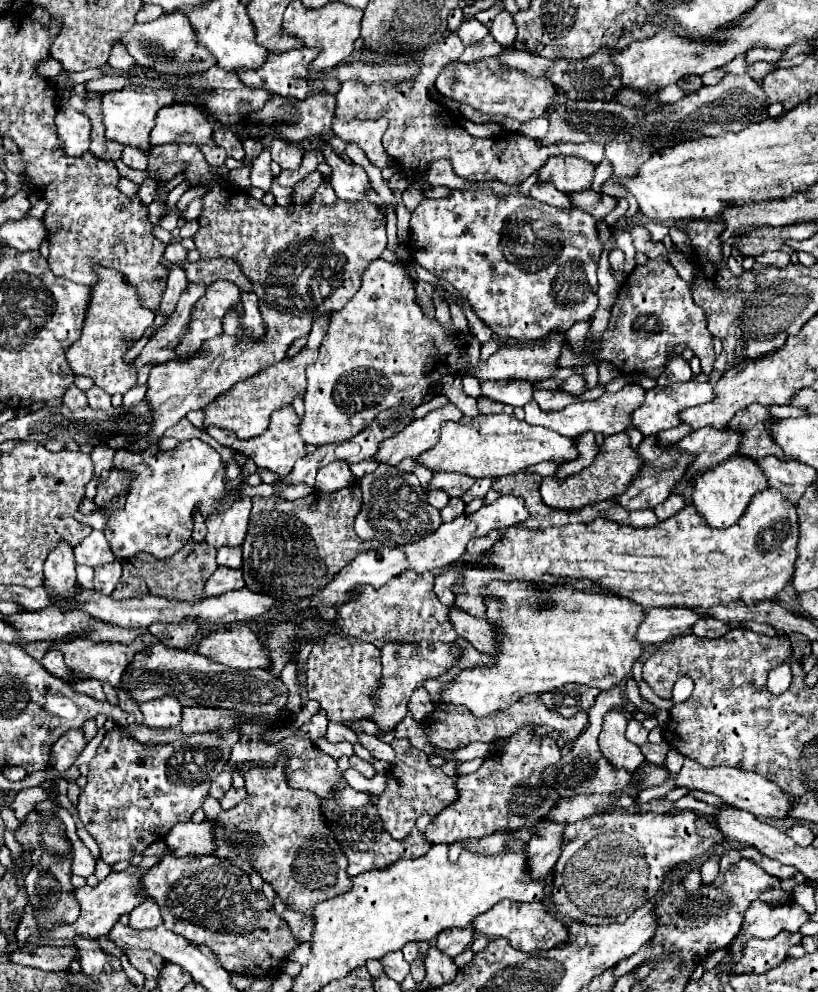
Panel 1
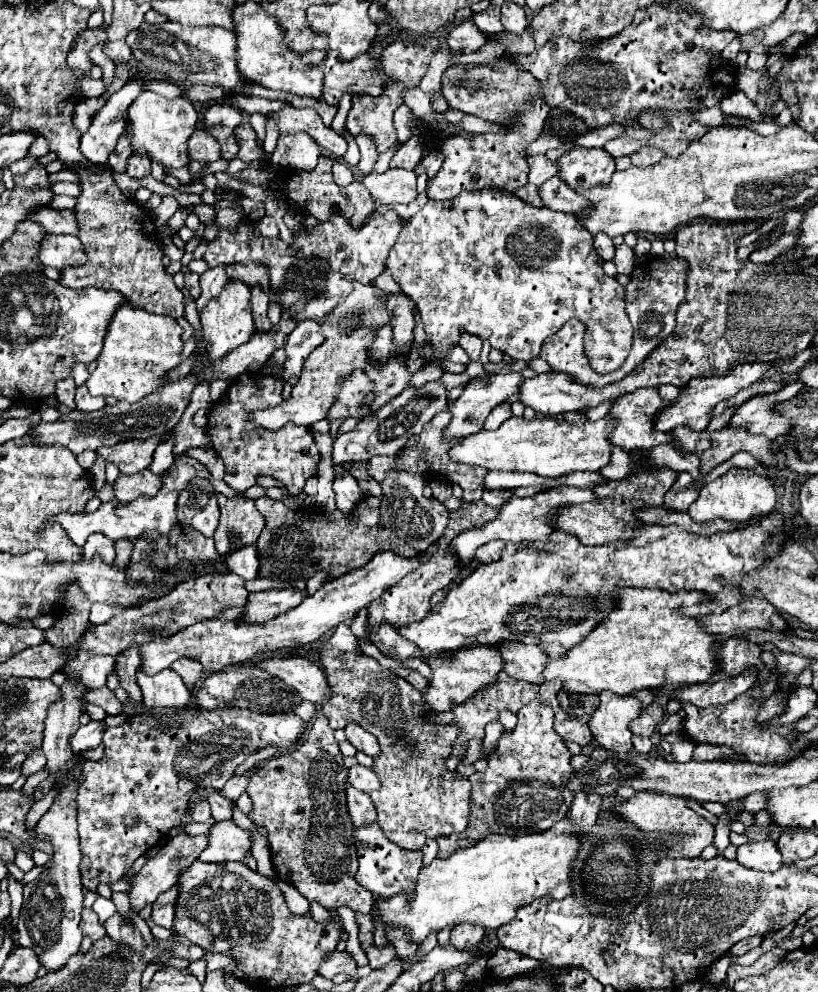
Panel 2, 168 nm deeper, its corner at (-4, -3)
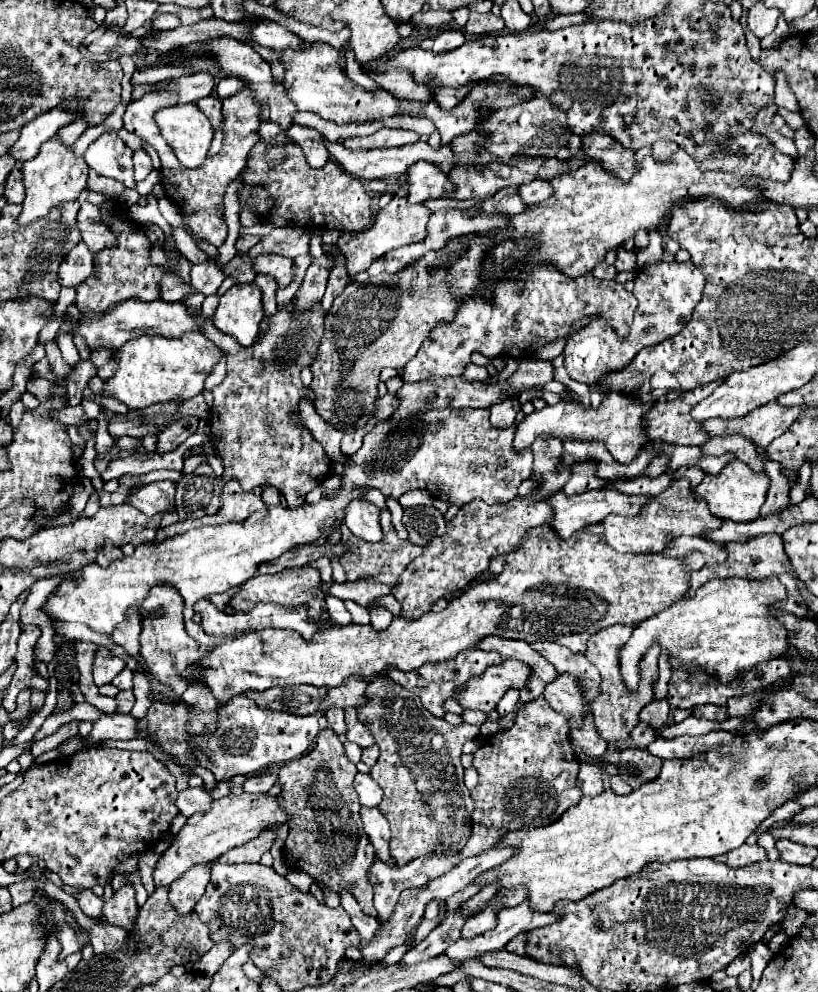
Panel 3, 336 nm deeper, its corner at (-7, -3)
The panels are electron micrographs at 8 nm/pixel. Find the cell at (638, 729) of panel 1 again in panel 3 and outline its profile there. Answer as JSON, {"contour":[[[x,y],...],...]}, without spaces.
{"contour":[[[655,699],[649,705],[645,705],[641,709],[641,713],[639,713],[639,719],[645,725],[649,725],[651,729],[655,729],[655,731],[663,729],[665,723],[667,723],[667,719],[669,719],[669,703],[667,703],[667,699],[663,699],[663,701]]]}

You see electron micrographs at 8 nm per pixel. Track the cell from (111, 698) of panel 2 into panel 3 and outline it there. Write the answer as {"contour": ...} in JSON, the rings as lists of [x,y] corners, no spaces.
{"contour":[[[121,691],[117,693],[115,697],[115,703],[117,703],[117,713],[129,713],[133,703],[135,703],[135,697],[133,697],[133,691]]]}

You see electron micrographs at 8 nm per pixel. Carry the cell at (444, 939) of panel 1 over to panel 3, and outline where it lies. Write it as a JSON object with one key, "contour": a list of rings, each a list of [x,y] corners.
{"contour":[[[485,907],[483,911],[479,911],[477,915],[469,917],[461,929],[461,939],[473,939],[475,935],[481,935],[487,929],[493,929],[497,923],[497,915],[495,911],[491,911],[491,907]]]}

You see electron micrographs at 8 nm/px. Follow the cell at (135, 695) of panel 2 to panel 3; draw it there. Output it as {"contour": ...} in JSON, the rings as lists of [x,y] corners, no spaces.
{"contour":[[[129,611],[127,615],[127,623],[123,623],[123,627],[117,627],[111,633],[111,639],[121,645],[135,661],[139,661],[139,635],[141,635],[141,619],[137,615],[137,611]]]}

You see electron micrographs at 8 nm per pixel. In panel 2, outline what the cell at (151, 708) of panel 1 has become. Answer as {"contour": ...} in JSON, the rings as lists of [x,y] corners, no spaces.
{"contour":[[[138,669],[136,679],[144,695],[144,705],[154,713],[176,713],[190,701],[190,691],[174,671],[144,675],[144,671]]]}

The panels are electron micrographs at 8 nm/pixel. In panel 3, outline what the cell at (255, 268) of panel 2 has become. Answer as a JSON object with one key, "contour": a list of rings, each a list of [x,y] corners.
{"contour":[[[259,255],[253,261],[253,269],[257,273],[271,275],[279,287],[287,287],[291,283],[291,259],[281,255]]]}

